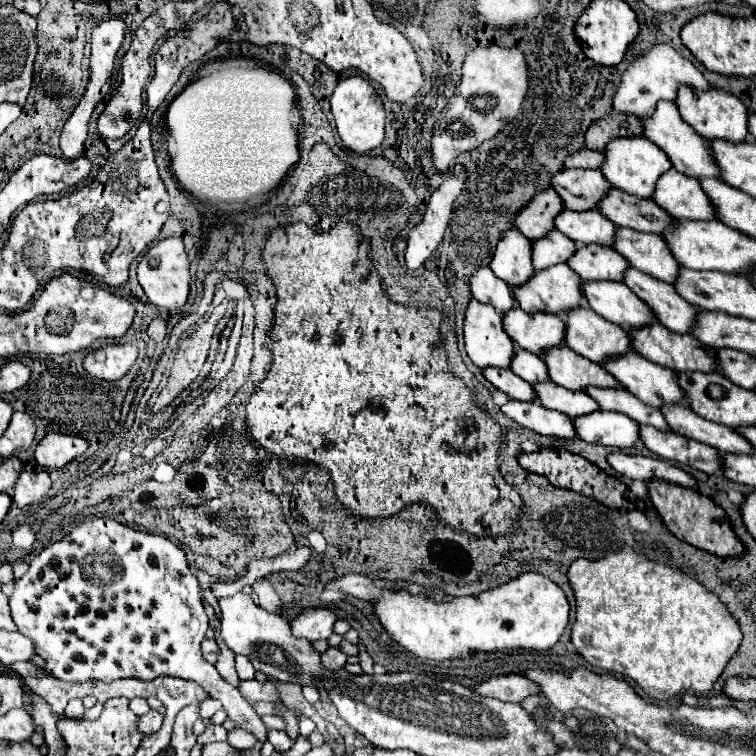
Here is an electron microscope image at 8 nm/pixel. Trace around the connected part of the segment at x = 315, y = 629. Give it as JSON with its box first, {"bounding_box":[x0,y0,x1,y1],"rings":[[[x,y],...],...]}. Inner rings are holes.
{"bounding_box":[291,607,337,639],"rings":[[[311,607],[305,609],[303,613],[299,613],[293,621],[291,621],[291,629],[295,637],[303,637],[303,639],[329,639],[333,635],[333,625],[337,621],[337,613],[329,607]]]}

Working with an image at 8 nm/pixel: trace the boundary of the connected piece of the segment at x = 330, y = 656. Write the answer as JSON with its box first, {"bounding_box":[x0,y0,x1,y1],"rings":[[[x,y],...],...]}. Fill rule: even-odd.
{"bounding_box":[323,647,347,669],"rings":[[[329,647],[323,653],[323,663],[327,663],[327,667],[335,669],[335,667],[343,667],[347,663],[347,655],[339,649],[339,647]]]}

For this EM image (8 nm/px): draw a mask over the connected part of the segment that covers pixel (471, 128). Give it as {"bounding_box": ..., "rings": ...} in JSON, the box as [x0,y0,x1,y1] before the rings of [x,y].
{"bounding_box":[431,45,529,173],"rings":[[[491,45],[485,49],[471,49],[465,55],[461,73],[461,83],[457,85],[455,95],[447,101],[437,123],[433,125],[431,157],[433,167],[439,173],[447,173],[459,153],[471,151],[479,143],[497,135],[517,115],[529,89],[527,65],[523,53],[517,47],[505,49]]]}

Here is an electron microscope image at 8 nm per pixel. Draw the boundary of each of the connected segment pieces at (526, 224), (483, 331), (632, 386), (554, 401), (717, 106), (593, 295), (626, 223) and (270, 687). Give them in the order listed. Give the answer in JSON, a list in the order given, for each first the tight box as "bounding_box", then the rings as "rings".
[{"bounding_box":[515,189,561,241],"rings":[[[551,189],[535,193],[535,197],[515,215],[515,227],[531,241],[547,235],[555,225],[553,219],[561,211],[559,197]]]},{"bounding_box":[463,301,513,367],"rings":[[[469,301],[463,323],[465,351],[477,367],[503,367],[511,365],[513,343],[507,333],[503,333],[501,313],[491,305]]]},{"bounding_box":[601,353,685,409],"rings":[[[627,353],[627,355],[613,357],[613,359],[605,359],[601,365],[615,379],[619,379],[619,383],[625,391],[629,391],[631,395],[635,395],[637,399],[641,399],[643,403],[647,403],[651,407],[659,409],[663,403],[685,403],[683,391],[679,389],[679,383],[677,383],[677,373],[667,367],[659,367],[659,365],[643,359],[637,353]]]},{"bounding_box":[533,381,599,419],"rings":[[[547,381],[533,383],[533,391],[537,395],[537,401],[543,407],[563,411],[571,419],[599,409],[599,405],[595,401],[591,401],[591,397],[585,391],[567,391],[565,387],[559,387],[551,381],[549,383]]]},{"bounding_box":[675,85,749,141],"rings":[[[681,85],[677,89],[677,97],[675,97],[675,105],[683,117],[683,121],[687,121],[701,137],[705,139],[727,139],[727,141],[745,141],[747,137],[747,117],[749,111],[747,107],[743,107],[743,103],[721,89],[709,87],[707,91],[693,91],[685,85]]]},{"bounding_box":[581,283,655,331],"rings":[[[583,283],[581,287],[589,307],[603,319],[623,327],[625,331],[649,325],[655,321],[651,309],[623,283]]]},{"bounding_box":[597,187,673,235],"rings":[[[611,187],[605,193],[597,209],[617,227],[629,227],[635,231],[657,233],[657,235],[661,235],[673,221],[673,217],[669,217],[651,199],[639,199],[635,195],[627,195],[617,187]]]},{"bounding_box":[239,679,281,703],"rings":[[[251,679],[251,681],[241,681],[239,691],[241,691],[243,697],[249,699],[249,703],[257,703],[257,701],[277,703],[277,701],[281,701],[279,691],[277,691],[275,683],[271,683],[271,681],[265,681],[265,683],[259,683],[259,681],[255,681],[255,679]]]}]

